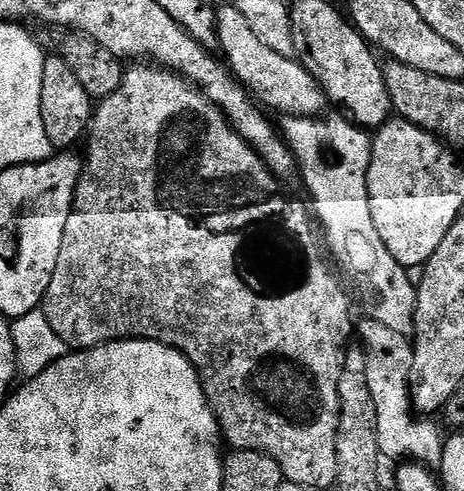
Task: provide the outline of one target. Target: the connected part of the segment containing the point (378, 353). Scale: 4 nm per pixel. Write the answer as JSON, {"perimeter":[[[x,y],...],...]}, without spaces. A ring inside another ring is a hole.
{"perimeter":[[[363,318],[363,321],[358,321],[357,324],[357,336],[359,336],[363,341],[361,341],[362,347],[365,349],[367,354],[367,381],[369,382],[369,394],[373,394],[373,406],[377,406],[377,442],[381,446],[386,446],[387,444],[391,448],[400,448],[401,451],[407,455],[416,464],[422,464],[432,470],[438,469],[443,463],[443,445],[445,443],[444,433],[439,433],[439,428],[434,423],[436,422],[431,418],[420,418],[413,411],[411,406],[411,367],[413,366],[413,354],[415,353],[412,341],[408,337],[397,334],[397,330],[389,330],[389,326],[381,326],[381,322],[372,320],[370,318]]]}

